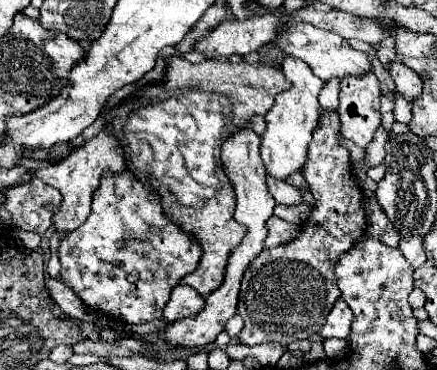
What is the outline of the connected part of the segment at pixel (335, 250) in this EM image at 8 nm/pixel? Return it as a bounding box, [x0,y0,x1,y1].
[238,113,366,345]

